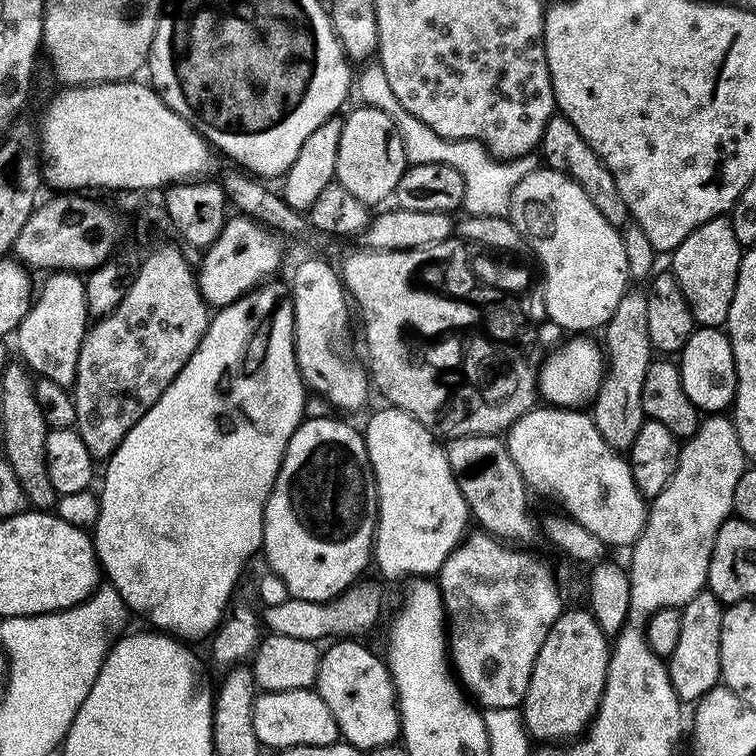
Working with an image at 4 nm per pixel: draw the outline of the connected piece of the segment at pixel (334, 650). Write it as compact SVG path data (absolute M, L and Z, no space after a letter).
M352 638L339 639L321 653L314 688L334 714L335 724L345 743L362 752L371 752L399 739L399 705L387 663L358 642Z

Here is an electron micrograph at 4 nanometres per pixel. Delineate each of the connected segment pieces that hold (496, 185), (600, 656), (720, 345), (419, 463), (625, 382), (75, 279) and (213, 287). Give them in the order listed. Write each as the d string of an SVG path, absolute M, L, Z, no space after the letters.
M368 62L361 68L364 69L361 72L359 69L358 79L354 84L355 91L357 93L360 91L360 96L364 99L361 101L367 107L382 110L382 114L386 114L390 118L390 122L394 122L394 126L402 138L402 146L406 150L409 165L445 164L454 166L454 170L458 170L458 174L462 174L464 179L467 199L469 201L477 200L480 203L467 205L469 217L507 217L512 207L512 195L518 182L522 182L522 178L526 178L534 171L533 157L527 155L518 160L498 160L477 140L447 140L434 134L434 130L430 130L430 126L426 126L426 122L414 118L414 114L410 114L410 110L406 110L402 106L402 102L398 102L398 98L394 98L394 90L390 90L390 82L386 82L386 70L382 70L379 62Z
M583 607L561 611L559 618L550 626L538 658L534 658L534 670L530 674L530 686L522 705L524 729L536 742L572 742L585 735L586 729L596 716L604 687L608 681L608 657L610 640L594 622L592 613Z
M697 327L678 353L682 390L686 390L686 398L694 402L694 406L704 414L720 414L731 409L736 398L736 367L734 366L734 350L728 340L727 331L719 328Z
M383 406L368 420L368 425L362 428L364 445L368 451L368 461L372 467L372 473L376 479L376 543L372 549L372 560L374 568L381 572L388 580L396 580L399 576L403 578L432 578L439 573L442 562L446 562L446 558L460 545L460 541L464 539L470 528L470 513L466 502L462 498L462 490L458 490L458 482L455 474L450 470L450 462L445 445L434 435L426 426L422 426L422 422L418 422L410 414L406 414L406 410L394 408L391 406Z
M629 287L618 302L618 310L614 310L602 329L606 371L598 394L590 405L590 415L594 426L598 426L598 434L602 434L604 441L617 450L631 449L646 419L642 410L642 382L646 382L646 370L654 359L650 330L646 330L647 301L648 293L643 287Z
M56 270L44 280L44 285L39 285L32 304L22 318L22 322L16 328L14 341L16 348L20 351L19 359L33 373L50 378L50 382L58 382L58 386L71 389L76 382L76 371L78 370L78 354L82 350L84 333L90 327L90 317L86 306L86 294L84 293L84 280L75 272L67 270Z
M229 215L216 241L203 253L200 268L198 264L198 283L204 301L213 309L223 309L228 304L243 301L259 285L256 284L259 280L274 275L280 268L280 244L276 236L273 229L251 216Z

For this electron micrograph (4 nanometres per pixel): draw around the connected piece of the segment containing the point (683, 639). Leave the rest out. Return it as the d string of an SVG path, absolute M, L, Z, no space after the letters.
M707 590L694 594L690 602L680 609L682 631L678 634L678 646L674 654L667 657L670 682L682 702L698 702L704 695L721 683L720 643L722 642L722 618L725 605L713 592Z

